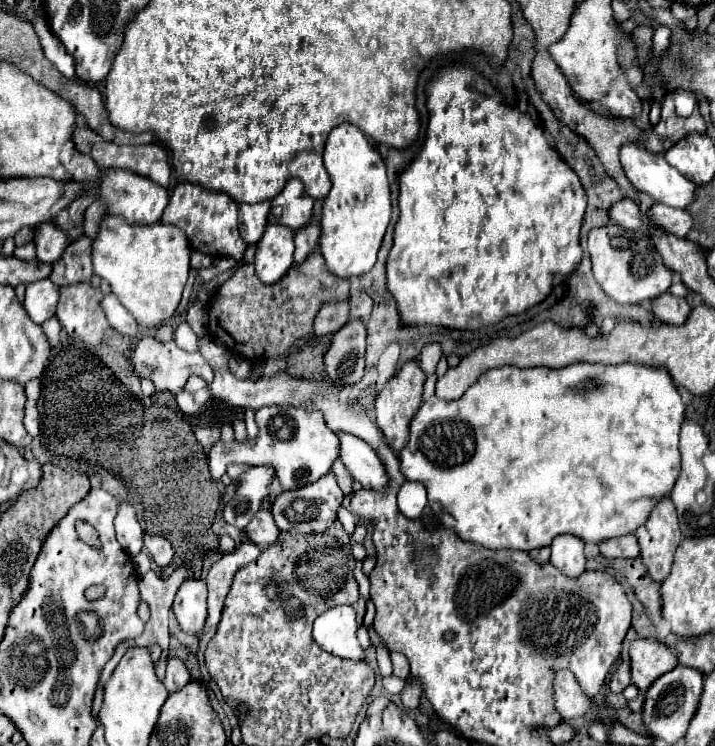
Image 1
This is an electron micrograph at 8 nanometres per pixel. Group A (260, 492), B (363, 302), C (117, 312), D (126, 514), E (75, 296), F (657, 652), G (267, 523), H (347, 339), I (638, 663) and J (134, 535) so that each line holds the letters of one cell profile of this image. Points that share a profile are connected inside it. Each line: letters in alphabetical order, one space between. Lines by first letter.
A
B
C
D J
E
F I
G
H

